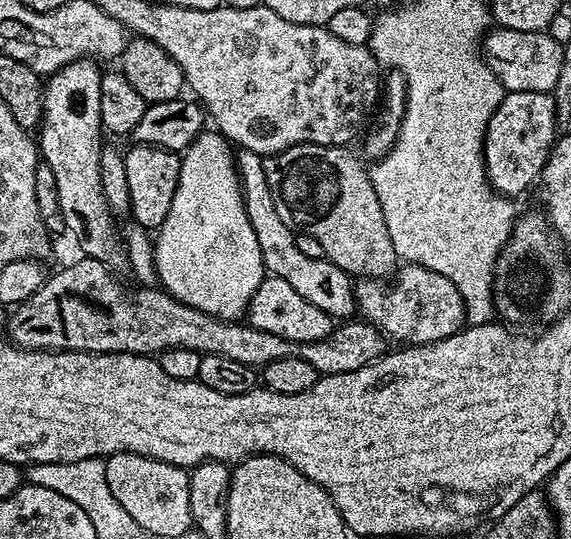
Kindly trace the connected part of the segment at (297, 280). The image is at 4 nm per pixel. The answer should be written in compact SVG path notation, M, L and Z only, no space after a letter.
M240 150L238 173L244 192L246 212L250 216L254 236L258 236L258 248L262 248L265 271L269 275L286 280L290 288L295 288L304 299L310 300L310 304L322 308L322 312L329 314L333 320L351 319L357 313L352 275L338 268L325 257L306 256L299 250L293 227L284 222L282 216L278 216L278 208L274 208L265 159L249 150Z

